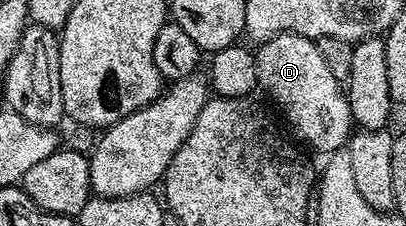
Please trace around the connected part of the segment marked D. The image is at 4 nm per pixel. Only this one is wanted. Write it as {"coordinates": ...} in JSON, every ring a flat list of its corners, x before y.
{"coordinates":[[279,31,257,48,258,86,274,98,290,127,310,147,333,153,345,148,352,134,350,100,347,92,332,77,315,40]]}

